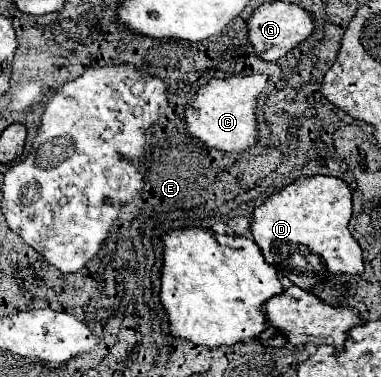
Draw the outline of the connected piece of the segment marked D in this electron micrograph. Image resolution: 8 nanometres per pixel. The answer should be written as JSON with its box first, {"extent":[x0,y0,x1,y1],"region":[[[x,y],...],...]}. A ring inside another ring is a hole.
{"extent":[250,176,362,290],"region":[[[306,176],[298,178],[288,186],[282,186],[274,194],[270,194],[260,206],[252,212],[254,222],[250,224],[250,232],[254,236],[254,242],[260,246],[264,258],[278,270],[278,274],[284,274],[292,284],[310,290],[314,284],[320,282],[320,274],[362,274],[362,250],[358,242],[352,238],[348,230],[348,222],[352,216],[352,192],[348,184],[344,184],[340,178],[332,176]]]}

